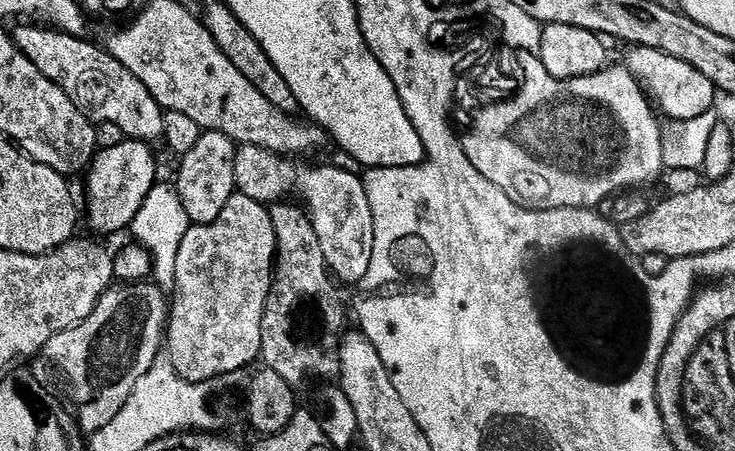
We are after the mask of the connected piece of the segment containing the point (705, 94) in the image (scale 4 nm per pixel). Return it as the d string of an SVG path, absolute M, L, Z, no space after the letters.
M633 47L628 56L628 68L631 79L638 83L653 104L660 107L664 116L669 116L672 122L696 122L700 115L715 102L718 90L710 81L692 71L687 64L682 64L673 56L667 56L665 52L659 52L653 48Z

